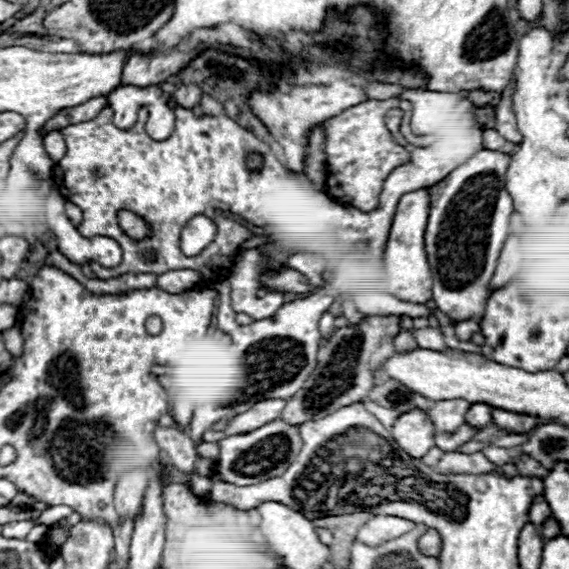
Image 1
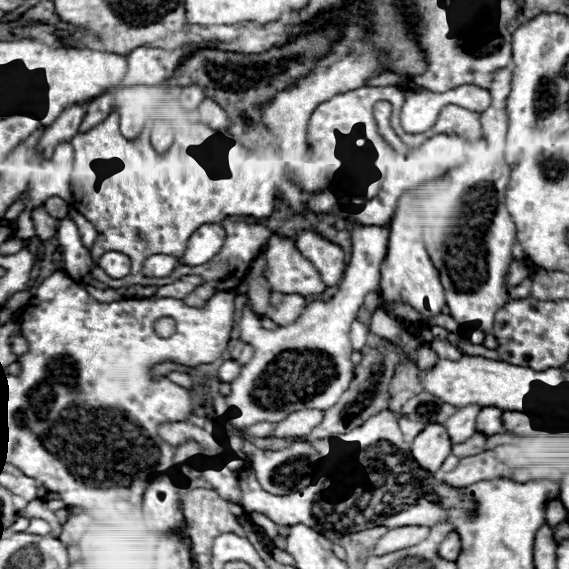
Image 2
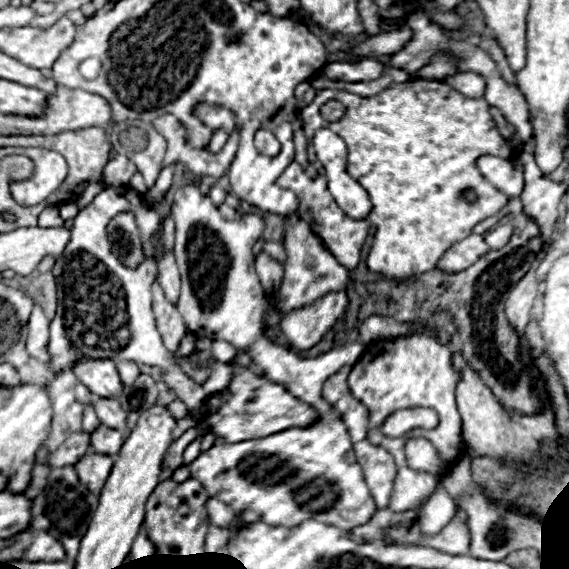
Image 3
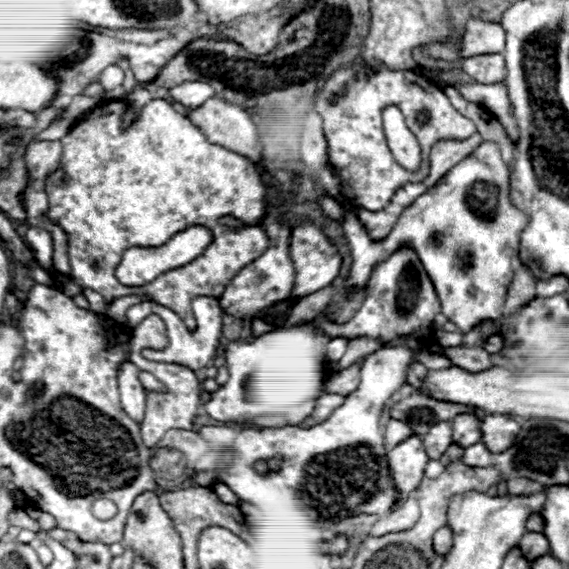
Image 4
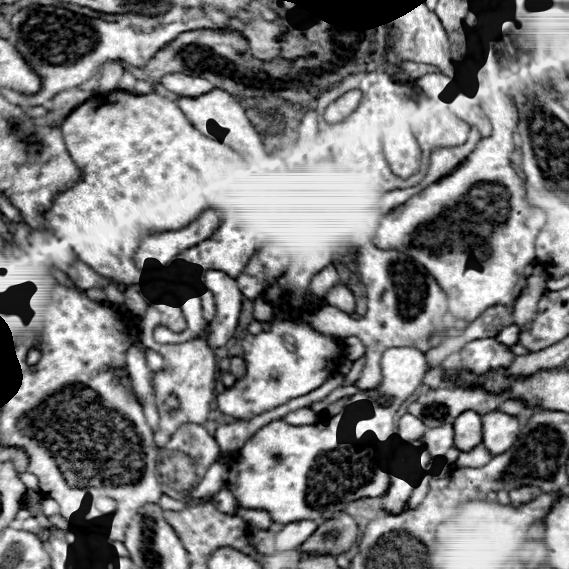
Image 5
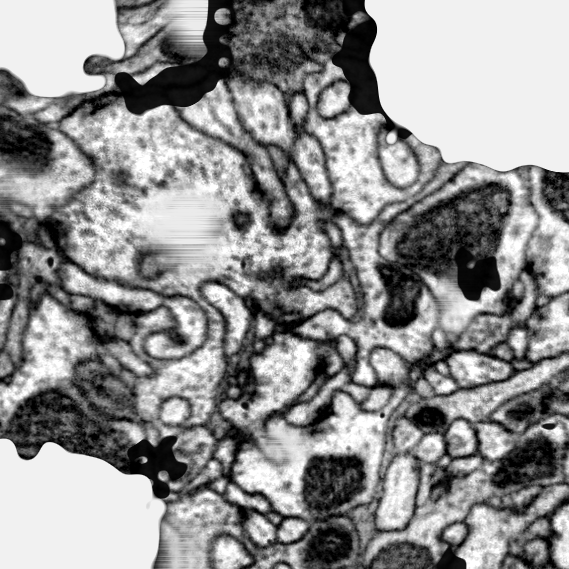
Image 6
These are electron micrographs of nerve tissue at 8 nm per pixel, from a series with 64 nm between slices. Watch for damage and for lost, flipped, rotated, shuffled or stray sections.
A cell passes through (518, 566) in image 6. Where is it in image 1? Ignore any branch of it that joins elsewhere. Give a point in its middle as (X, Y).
(531, 546)

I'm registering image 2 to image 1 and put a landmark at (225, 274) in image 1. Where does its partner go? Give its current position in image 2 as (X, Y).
(239, 277)

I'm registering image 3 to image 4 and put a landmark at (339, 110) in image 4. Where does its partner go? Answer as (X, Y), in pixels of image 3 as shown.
(440, 363)

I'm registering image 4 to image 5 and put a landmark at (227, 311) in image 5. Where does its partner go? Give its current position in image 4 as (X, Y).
(212, 332)

